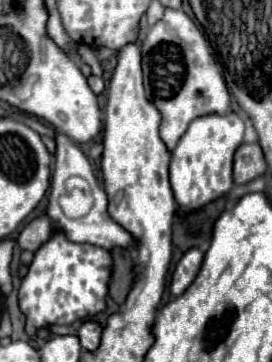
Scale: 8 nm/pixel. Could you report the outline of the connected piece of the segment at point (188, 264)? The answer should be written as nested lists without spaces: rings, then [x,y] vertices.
[[[190,248],[182,260],[176,264],[174,274],[172,274],[172,282],[170,282],[170,292],[174,296],[180,296],[196,278],[200,266],[202,266],[202,258],[204,254],[198,248]]]

